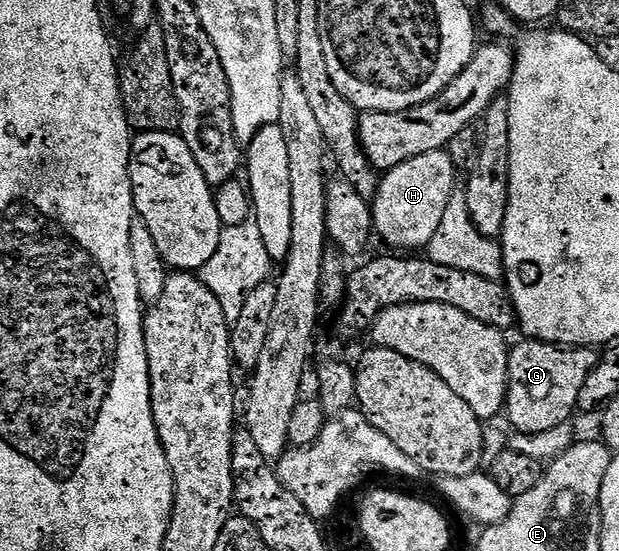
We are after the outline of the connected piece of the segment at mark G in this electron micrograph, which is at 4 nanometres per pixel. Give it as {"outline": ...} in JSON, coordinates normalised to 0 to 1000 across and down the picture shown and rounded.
{"outline":[[[847,617],[830,626],[822,642],[822,713],[819,753],[835,780],[848,788],[880,788],[906,773],[934,742],[932,728],[950,679],[964,664],[968,642],[955,628],[910,628],[897,621]]]}

